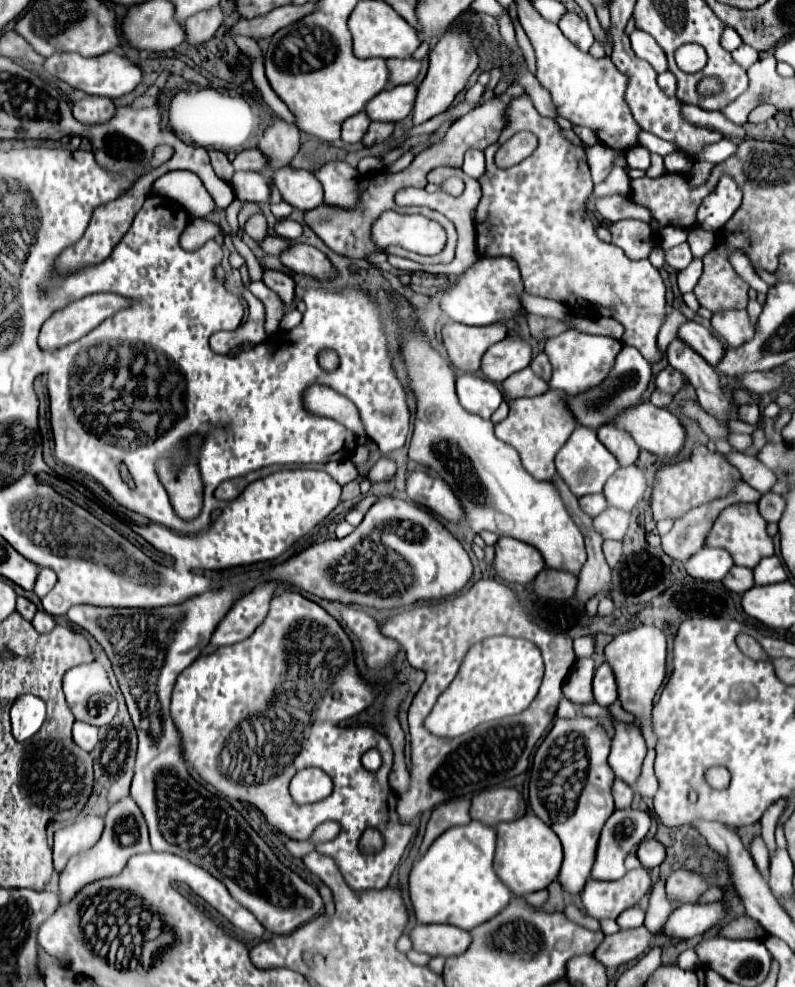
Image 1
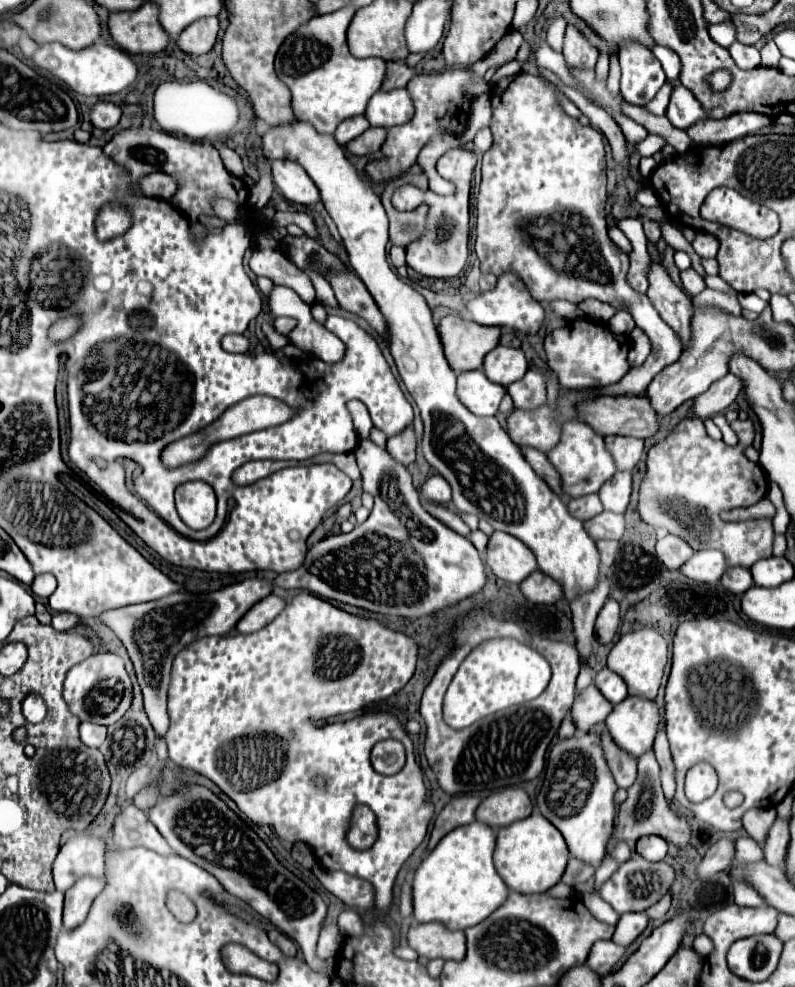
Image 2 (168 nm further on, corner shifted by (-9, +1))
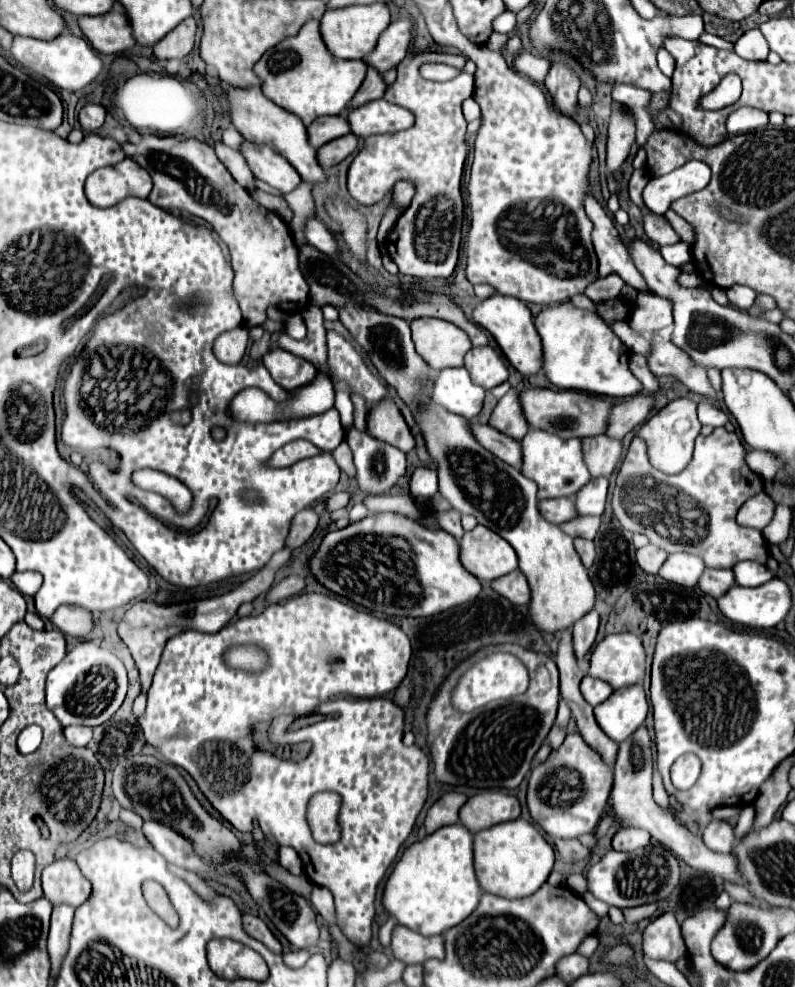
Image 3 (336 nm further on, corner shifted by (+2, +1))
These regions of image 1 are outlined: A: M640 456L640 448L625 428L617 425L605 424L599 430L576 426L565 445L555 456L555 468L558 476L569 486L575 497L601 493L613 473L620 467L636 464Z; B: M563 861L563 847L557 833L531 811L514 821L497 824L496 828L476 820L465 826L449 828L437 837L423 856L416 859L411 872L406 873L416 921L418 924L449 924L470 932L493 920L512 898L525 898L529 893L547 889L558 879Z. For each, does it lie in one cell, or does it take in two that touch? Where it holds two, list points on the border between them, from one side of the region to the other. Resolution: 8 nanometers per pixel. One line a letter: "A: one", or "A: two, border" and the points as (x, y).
A: two, border (596, 430), (596, 437), (616, 458), (620, 466)
B: two, border (496, 828), (493, 867), (497, 876), (515, 896)

